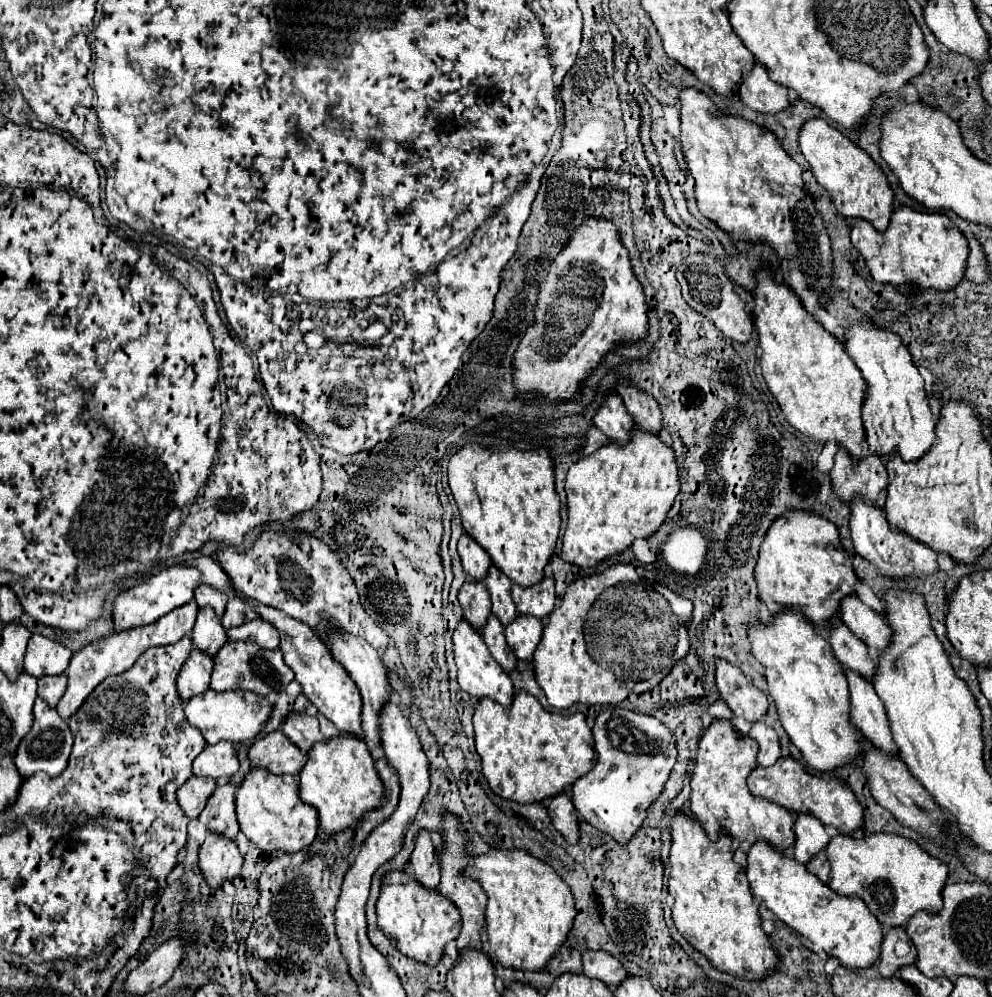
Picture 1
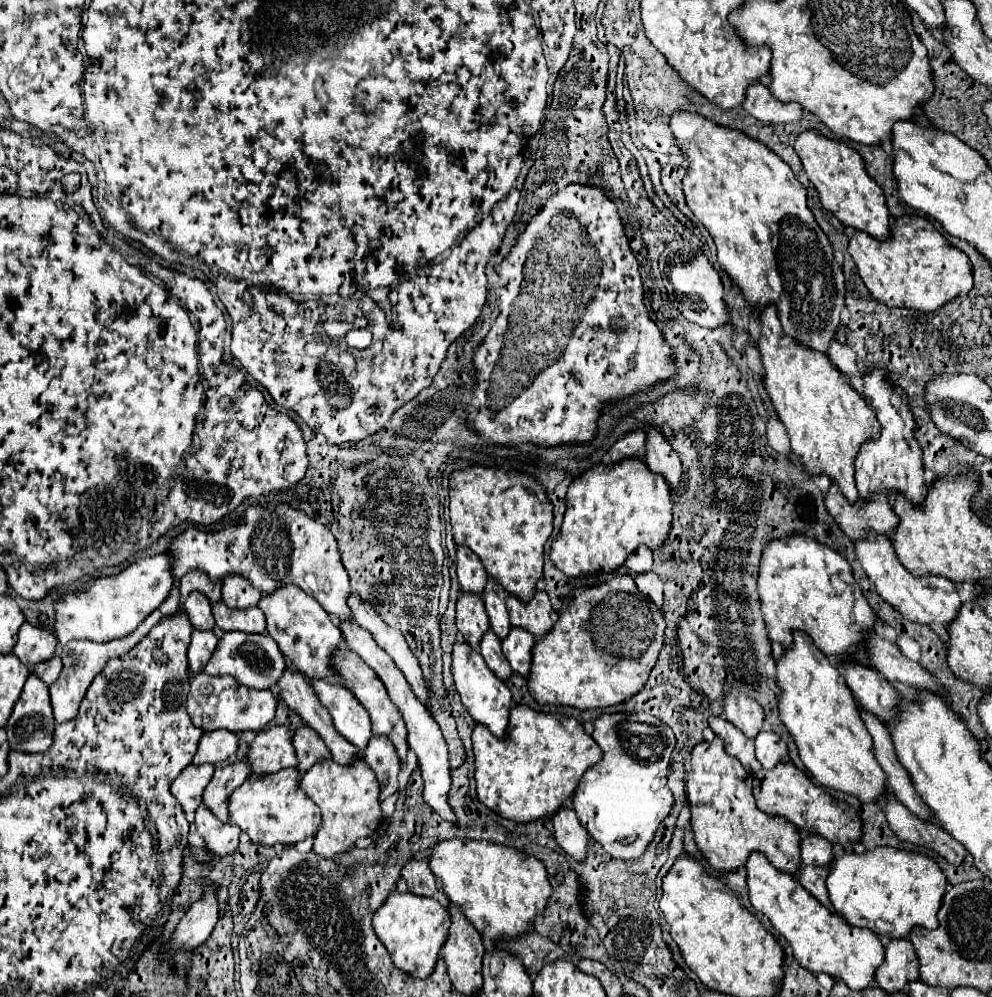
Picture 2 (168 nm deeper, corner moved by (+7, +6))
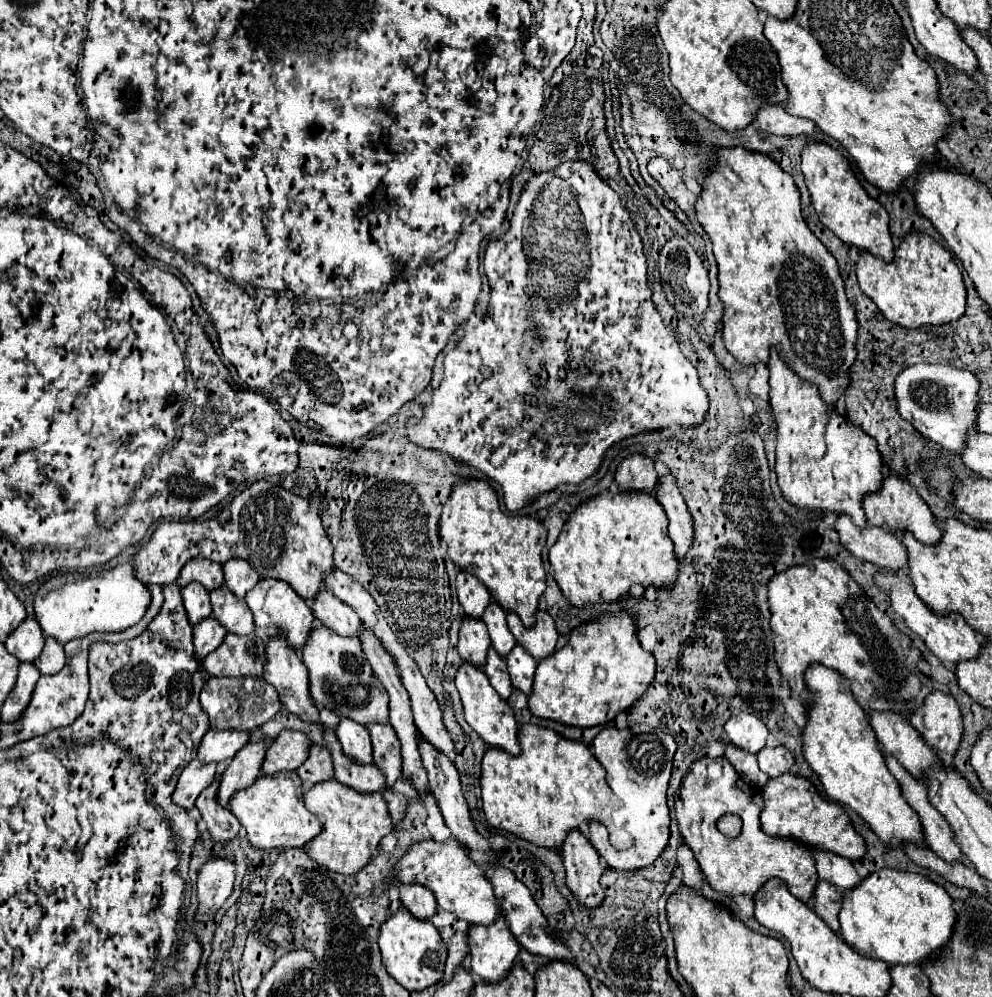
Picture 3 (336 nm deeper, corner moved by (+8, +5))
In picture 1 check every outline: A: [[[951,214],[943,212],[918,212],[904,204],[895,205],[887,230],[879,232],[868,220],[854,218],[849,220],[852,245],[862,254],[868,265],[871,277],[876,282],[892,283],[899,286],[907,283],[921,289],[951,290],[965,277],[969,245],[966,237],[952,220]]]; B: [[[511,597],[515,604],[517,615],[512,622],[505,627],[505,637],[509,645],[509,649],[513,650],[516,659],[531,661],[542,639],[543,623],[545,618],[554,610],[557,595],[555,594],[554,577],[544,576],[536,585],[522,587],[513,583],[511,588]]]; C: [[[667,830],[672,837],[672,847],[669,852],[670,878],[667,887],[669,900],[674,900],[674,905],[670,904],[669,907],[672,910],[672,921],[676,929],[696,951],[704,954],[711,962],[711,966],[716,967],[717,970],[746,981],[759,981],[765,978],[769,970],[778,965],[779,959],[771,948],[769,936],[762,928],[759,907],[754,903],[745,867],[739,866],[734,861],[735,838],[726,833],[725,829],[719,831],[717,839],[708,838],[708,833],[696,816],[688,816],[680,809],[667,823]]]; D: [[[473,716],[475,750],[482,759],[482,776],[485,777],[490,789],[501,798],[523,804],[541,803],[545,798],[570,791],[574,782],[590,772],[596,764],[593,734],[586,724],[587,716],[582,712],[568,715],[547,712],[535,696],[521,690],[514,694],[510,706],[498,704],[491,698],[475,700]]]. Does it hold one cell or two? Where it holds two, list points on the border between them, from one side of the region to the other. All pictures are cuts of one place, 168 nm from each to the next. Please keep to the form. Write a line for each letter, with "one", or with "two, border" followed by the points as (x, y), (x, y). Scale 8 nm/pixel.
A: one
B: two, border (517, 613), (540, 617), (543, 620)
C: one
D: one

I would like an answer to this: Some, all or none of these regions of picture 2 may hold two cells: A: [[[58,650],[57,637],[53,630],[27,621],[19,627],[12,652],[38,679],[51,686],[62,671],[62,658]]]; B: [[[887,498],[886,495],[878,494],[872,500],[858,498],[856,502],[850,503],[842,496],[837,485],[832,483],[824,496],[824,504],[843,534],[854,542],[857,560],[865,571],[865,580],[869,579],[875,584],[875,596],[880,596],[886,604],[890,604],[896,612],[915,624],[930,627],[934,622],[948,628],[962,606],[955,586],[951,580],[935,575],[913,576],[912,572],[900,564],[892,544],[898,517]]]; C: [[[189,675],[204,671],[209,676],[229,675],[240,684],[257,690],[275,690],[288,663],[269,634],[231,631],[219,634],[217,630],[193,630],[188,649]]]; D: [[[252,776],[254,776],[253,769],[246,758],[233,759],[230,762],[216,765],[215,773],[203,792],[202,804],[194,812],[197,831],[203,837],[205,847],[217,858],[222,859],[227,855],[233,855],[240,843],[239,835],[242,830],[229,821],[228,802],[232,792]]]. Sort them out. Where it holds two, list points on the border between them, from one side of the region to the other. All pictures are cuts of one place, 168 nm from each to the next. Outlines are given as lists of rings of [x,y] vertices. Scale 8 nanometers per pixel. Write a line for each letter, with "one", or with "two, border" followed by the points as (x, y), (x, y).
A: two, border (58, 651), (48, 659), (37, 663), (31, 669)
B: two, border (891, 539), (881, 534), (874, 534), (871, 531), (867, 536), (854, 542)
C: two, border (219, 634), (218, 641), (202, 668), (203, 670)
D: two, border (202, 802), (218, 819), (228, 821)

